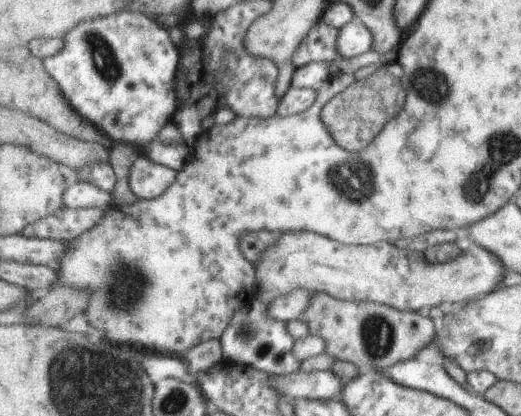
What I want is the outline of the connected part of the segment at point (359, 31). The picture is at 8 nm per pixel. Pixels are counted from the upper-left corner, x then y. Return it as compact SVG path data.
M357 19L345 25L339 30L339 53L349 58L367 53L373 47L371 33L373 31L369 31L369 27Z

